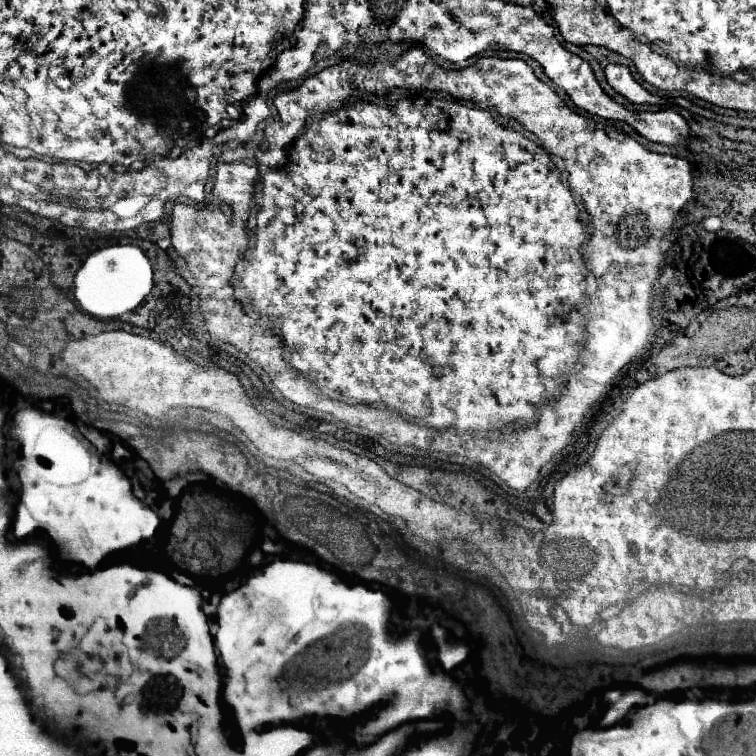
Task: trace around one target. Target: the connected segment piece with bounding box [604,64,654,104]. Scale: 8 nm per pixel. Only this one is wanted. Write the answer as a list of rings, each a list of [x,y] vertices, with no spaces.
[[[608,64],[604,68],[606,80],[608,84],[622,94],[624,98],[628,98],[632,104],[654,104],[654,94],[650,94],[648,90],[644,90],[630,74],[630,70],[622,64]]]

